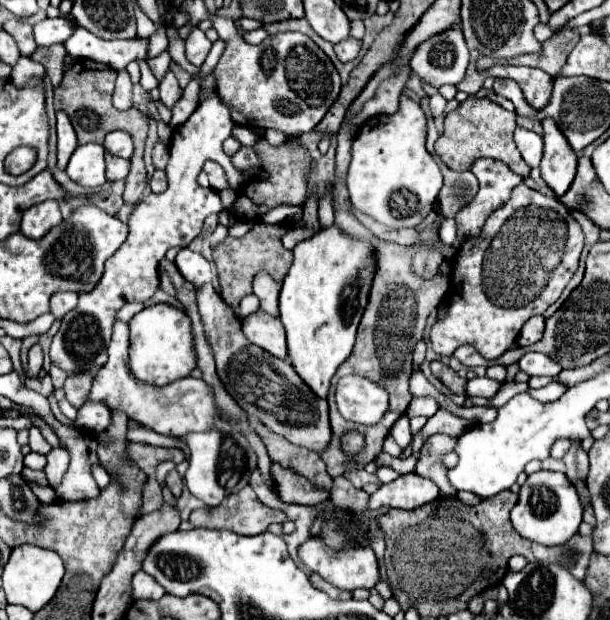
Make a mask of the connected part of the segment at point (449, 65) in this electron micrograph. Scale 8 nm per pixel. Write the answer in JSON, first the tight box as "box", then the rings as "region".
{"box":[412,29,468,87],"region":[[[448,29],[432,39],[424,41],[414,57],[412,71],[432,87],[458,85],[464,79],[468,67],[468,47],[460,29]]]}

